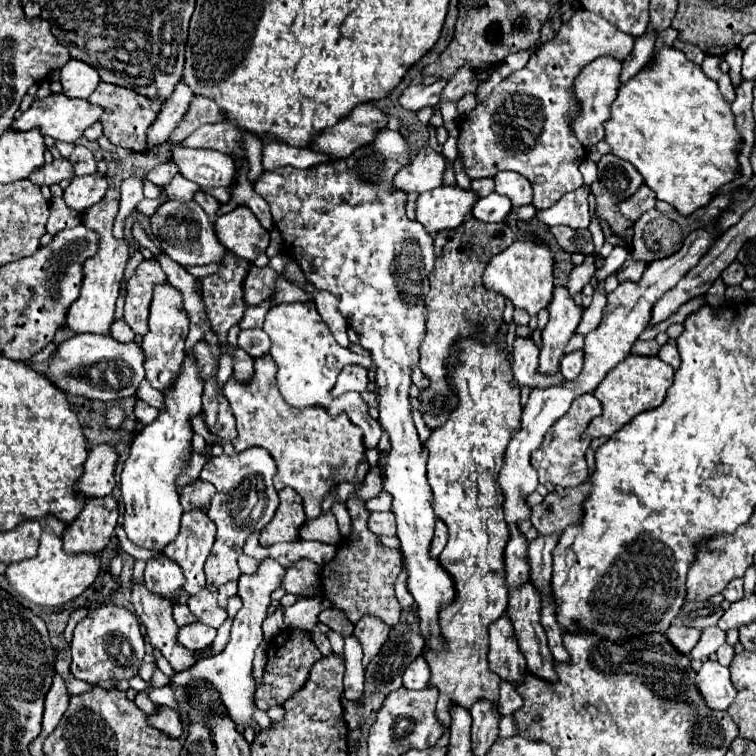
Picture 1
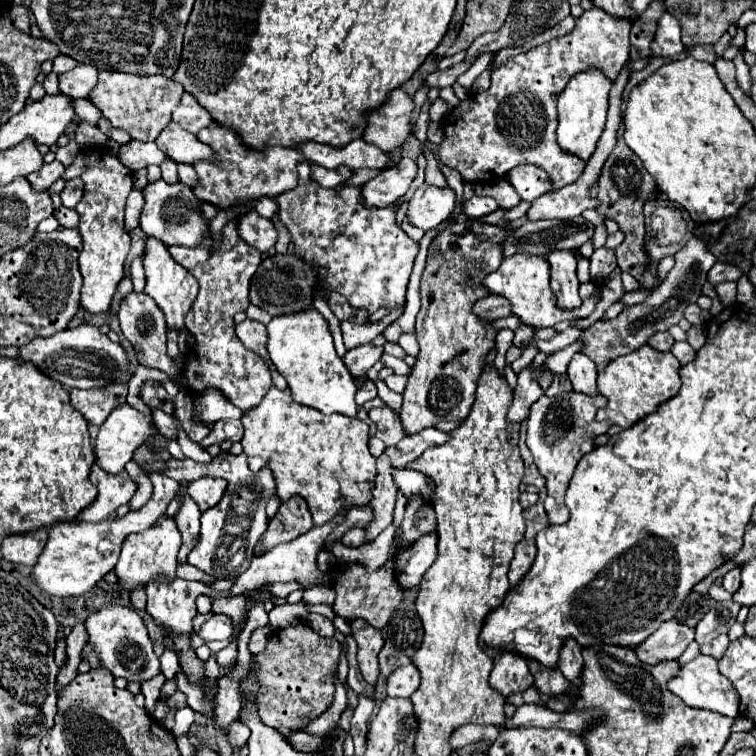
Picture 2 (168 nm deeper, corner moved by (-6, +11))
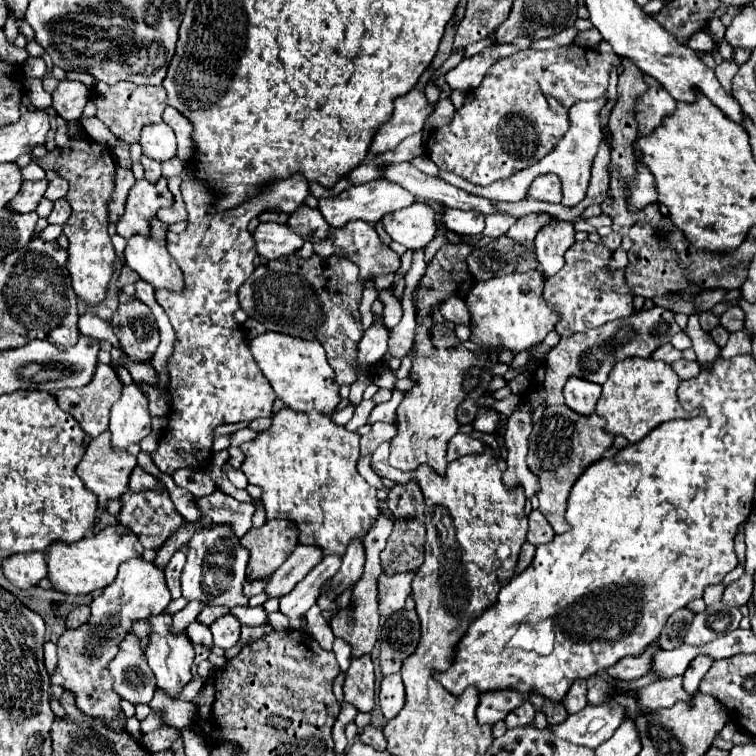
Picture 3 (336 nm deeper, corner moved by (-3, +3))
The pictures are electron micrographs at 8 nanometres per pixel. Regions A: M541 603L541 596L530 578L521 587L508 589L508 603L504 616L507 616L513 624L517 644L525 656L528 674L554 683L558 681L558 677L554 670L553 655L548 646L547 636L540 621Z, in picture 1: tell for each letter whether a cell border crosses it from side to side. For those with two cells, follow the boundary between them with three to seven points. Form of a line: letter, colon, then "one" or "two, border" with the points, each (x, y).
A: one

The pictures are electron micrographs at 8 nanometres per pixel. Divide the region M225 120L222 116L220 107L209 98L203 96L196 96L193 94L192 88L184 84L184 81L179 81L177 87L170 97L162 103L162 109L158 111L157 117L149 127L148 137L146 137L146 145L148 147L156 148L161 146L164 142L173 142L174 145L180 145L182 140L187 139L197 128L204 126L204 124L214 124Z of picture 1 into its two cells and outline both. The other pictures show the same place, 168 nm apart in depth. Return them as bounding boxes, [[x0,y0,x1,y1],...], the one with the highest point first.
[[146,81,195,148],[168,96,225,145]]

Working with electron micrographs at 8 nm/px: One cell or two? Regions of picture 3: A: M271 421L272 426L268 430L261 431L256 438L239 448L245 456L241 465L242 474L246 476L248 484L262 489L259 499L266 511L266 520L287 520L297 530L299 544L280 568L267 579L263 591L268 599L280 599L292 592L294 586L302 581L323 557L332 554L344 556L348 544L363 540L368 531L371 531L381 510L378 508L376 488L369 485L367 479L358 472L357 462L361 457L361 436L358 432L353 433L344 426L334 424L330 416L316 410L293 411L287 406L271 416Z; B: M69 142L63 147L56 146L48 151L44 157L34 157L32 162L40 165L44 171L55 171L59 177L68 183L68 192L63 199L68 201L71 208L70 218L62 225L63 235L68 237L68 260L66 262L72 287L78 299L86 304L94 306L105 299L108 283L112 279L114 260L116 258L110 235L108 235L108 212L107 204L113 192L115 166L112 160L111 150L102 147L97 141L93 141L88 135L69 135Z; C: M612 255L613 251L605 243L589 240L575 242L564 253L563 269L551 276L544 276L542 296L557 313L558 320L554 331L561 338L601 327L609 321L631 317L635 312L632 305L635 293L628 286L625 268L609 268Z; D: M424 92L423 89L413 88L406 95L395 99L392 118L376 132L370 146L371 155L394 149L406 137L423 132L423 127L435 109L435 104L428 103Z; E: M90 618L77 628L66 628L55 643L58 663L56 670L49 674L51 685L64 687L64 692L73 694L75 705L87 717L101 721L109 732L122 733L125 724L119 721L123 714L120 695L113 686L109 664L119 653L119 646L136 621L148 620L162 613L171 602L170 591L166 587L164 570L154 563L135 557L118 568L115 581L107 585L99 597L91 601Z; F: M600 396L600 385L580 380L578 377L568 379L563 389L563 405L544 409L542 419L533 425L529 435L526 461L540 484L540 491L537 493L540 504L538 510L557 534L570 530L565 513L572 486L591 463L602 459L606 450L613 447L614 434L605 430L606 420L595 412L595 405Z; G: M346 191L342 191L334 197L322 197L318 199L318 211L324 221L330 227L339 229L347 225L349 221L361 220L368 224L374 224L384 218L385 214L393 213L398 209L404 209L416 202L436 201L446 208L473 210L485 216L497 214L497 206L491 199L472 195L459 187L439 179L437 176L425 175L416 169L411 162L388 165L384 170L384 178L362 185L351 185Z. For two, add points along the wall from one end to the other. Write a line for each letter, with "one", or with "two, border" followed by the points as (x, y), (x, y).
A: two, border (298, 544), (314, 545), (323, 556)
B: one
C: one
D: one
E: one
F: two, border (563, 403), (579, 414), (586, 415), (595, 412)
G: two, border (384, 178), (399, 183), (409, 190), (417, 201)

